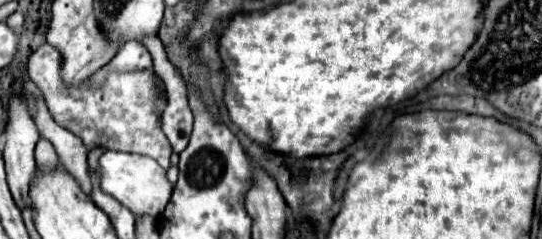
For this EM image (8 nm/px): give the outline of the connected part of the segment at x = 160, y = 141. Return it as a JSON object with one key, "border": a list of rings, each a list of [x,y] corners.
{"border":[[[43,44],[31,52],[27,68],[31,80],[43,92],[55,122],[79,136],[87,150],[105,148],[137,152],[151,156],[163,168],[169,168],[173,150],[159,124],[159,114],[167,106],[167,90],[151,68],[135,72],[109,72],[101,86],[97,86],[91,78],[77,86],[67,86],[61,78],[61,52],[57,52],[51,44]]]}

